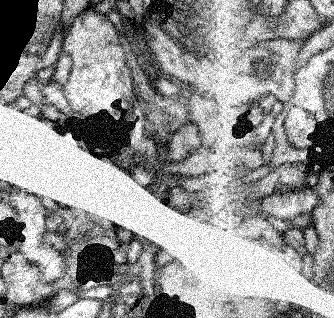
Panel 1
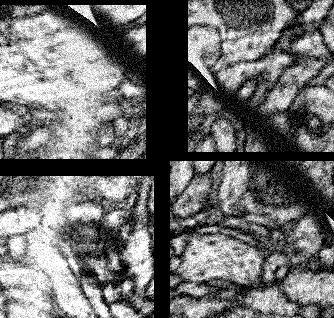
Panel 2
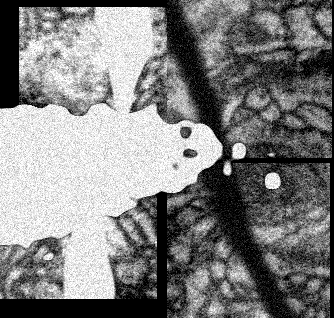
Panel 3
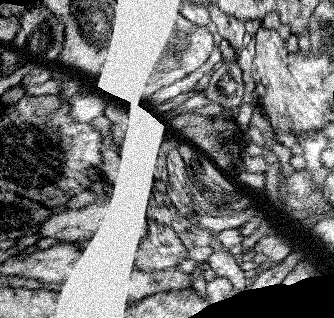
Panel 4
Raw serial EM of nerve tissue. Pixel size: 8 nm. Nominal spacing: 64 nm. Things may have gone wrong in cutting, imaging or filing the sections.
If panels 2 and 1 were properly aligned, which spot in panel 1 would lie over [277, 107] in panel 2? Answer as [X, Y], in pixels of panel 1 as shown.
[258, 25]

